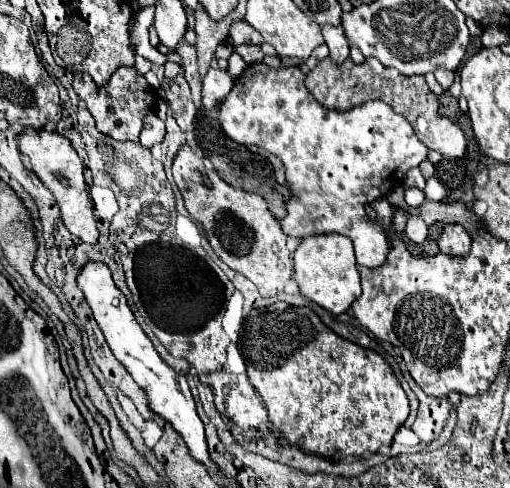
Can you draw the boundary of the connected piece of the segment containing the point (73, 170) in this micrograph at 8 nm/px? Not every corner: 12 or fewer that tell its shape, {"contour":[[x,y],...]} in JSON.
{"contour":[[26,129],[20,153],[64,225],[98,241],[84,165],[56,131]]}

